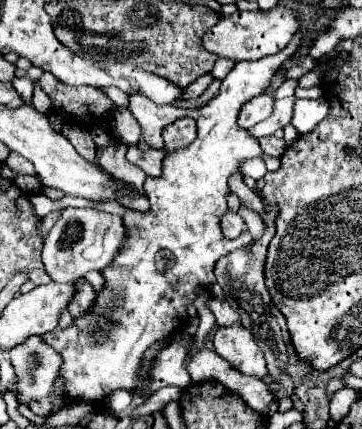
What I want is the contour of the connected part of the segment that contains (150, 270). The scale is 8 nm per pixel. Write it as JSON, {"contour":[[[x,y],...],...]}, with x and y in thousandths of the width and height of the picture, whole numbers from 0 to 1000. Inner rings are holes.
{"contour":[[[831,75],[760,131],[732,131],[693,149],[649,149],[610,186],[605,214],[566,247],[533,256],[472,247],[472,284],[517,270],[544,284],[539,326],[511,345],[461,354],[439,415],[406,410],[395,448],[417,485],[412,494],[362,490],[340,503],[351,559],[312,611],[279,634],[290,662],[268,676],[257,718],[235,737],[202,741],[191,765],[152,765],[113,783],[174,834],[163,876],[180,886],[180,942],[246,937],[262,951],[290,951],[279,942],[312,909],[367,909],[384,895],[378,858],[395,821],[423,797],[506,774],[522,741],[511,713],[539,699],[539,676],[594,657],[594,606],[649,578],[688,578],[696,569],[688,538],[627,559],[605,531],[605,508],[627,494],[627,415],[660,396],[671,373],[727,359],[715,331],[682,303],[655,298],[649,270],[693,224],[732,214],[765,159],[809,131],[804,121],[820,117],[826,98]]]}

